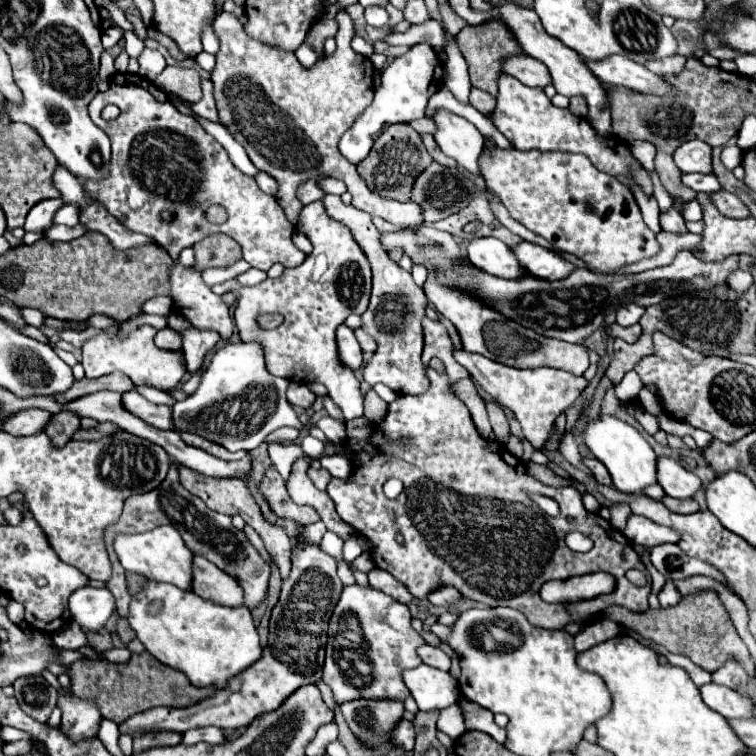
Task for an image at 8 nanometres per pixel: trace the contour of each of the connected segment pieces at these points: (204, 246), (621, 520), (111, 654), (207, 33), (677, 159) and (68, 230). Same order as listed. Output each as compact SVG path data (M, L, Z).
M210 235L202 243L194 245L196 251L196 269L204 271L208 267L226 267L242 259L242 249L228 235Z
M612 505L610 507L610 523L614 525L614 527L618 527L618 531L624 531L624 527L626 527L626 519L632 515L632 511L630 511L630 507L626 507L626 505Z
M122 647L122 649L112 649L112 651L106 651L104 655L106 655L106 659L108 659L110 663L128 663L132 653L130 653L130 649L128 649L128 647Z
M210 19L210 21L204 25L204 29L202 29L202 45L204 45L204 51L206 51L206 53L216 53L216 51L220 49L218 37L216 37L216 33L214 33L214 29L212 29L212 21L214 21L214 19Z
M686 141L674 151L674 163L682 173L712 173L710 145L704 141Z
M54 225L52 229L48 229L48 231L44 233L44 237L46 237L46 239L50 239L50 241L72 241L72 239L80 237L82 233L86 233L86 231L82 231L82 229L80 229L80 225L74 225L74 227Z

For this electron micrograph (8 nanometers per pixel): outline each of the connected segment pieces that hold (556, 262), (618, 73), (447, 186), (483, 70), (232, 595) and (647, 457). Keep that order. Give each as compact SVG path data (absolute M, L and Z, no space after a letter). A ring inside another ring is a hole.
M528 241L518 243L518 247L514 245L512 251L522 271L540 279L564 279L574 269L572 263L566 263L566 259L562 259L554 251Z
M610 55L602 61L592 61L582 57L582 61L602 83L624 85L624 87L638 89L642 93L654 93L654 95L670 93L670 87L666 87L666 83L662 83L658 75L650 73L644 65L632 61L626 55Z
M430 163L430 167L426 167L422 175L418 175L418 179L414 181L414 187L410 191L410 201L422 207L426 223L436 223L454 213L460 213L476 195L478 195L478 187L458 169L448 169L442 167L440 163Z
M498 21L486 23L484 27L464 27L456 35L456 43L458 43L468 67L470 67L472 87L488 91L490 95L498 93L496 83L498 83L498 75L502 73L502 59L522 53L522 49L518 47L516 39L510 33L506 33L506 27L502 27L502 23L498 23Z
M194 555L192 559L192 591L202 599L216 601L220 605L244 605L238 583L200 555Z
M598 415L590 419L582 433L584 445L592 451L592 455L602 461L612 477L612 483L618 491L624 493L642 493L646 485L656 483L656 453L648 445L648 441L628 423L614 415Z

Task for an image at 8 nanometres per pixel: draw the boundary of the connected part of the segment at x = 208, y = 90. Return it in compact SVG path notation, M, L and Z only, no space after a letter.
M202 79L202 99L192 105L192 111L198 117L204 117L208 121L216 121L218 119L218 111L216 111L214 93L212 93L212 81L210 79Z

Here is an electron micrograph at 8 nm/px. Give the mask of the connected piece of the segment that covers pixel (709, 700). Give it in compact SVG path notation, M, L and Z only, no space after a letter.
M708 683L700 687L702 701L720 713L726 719L742 719L742 717L752 717L752 699L748 695L740 695L734 689Z

